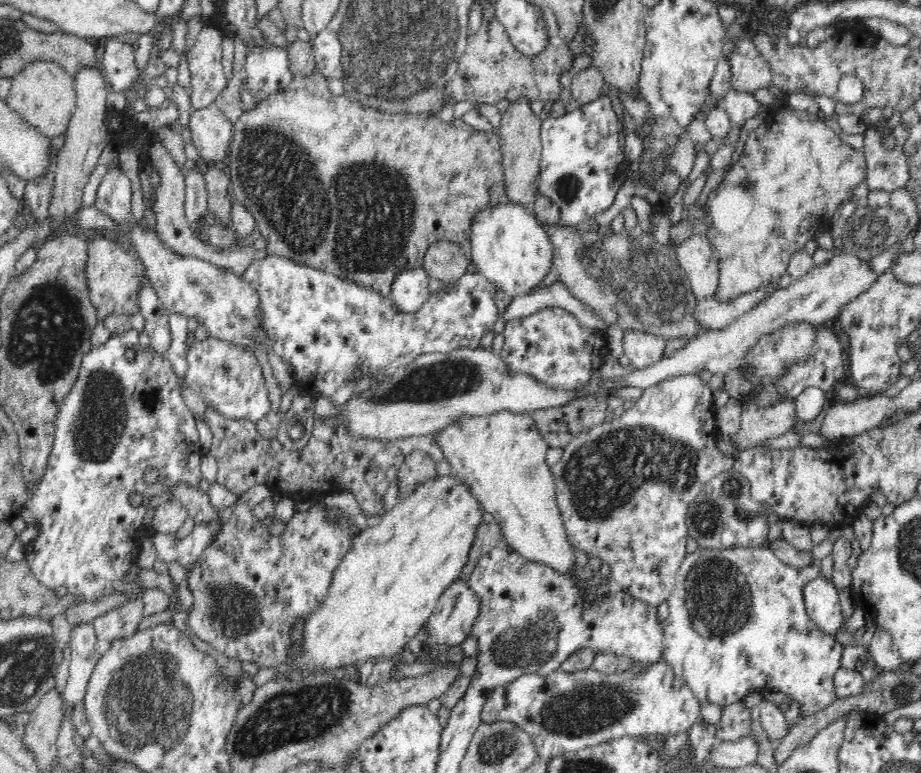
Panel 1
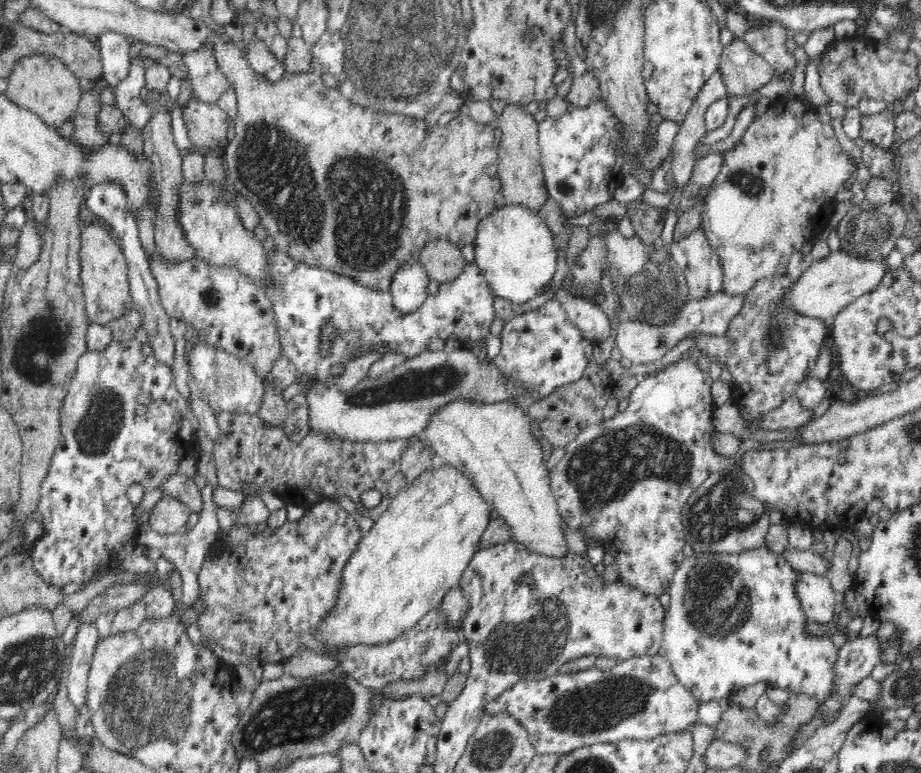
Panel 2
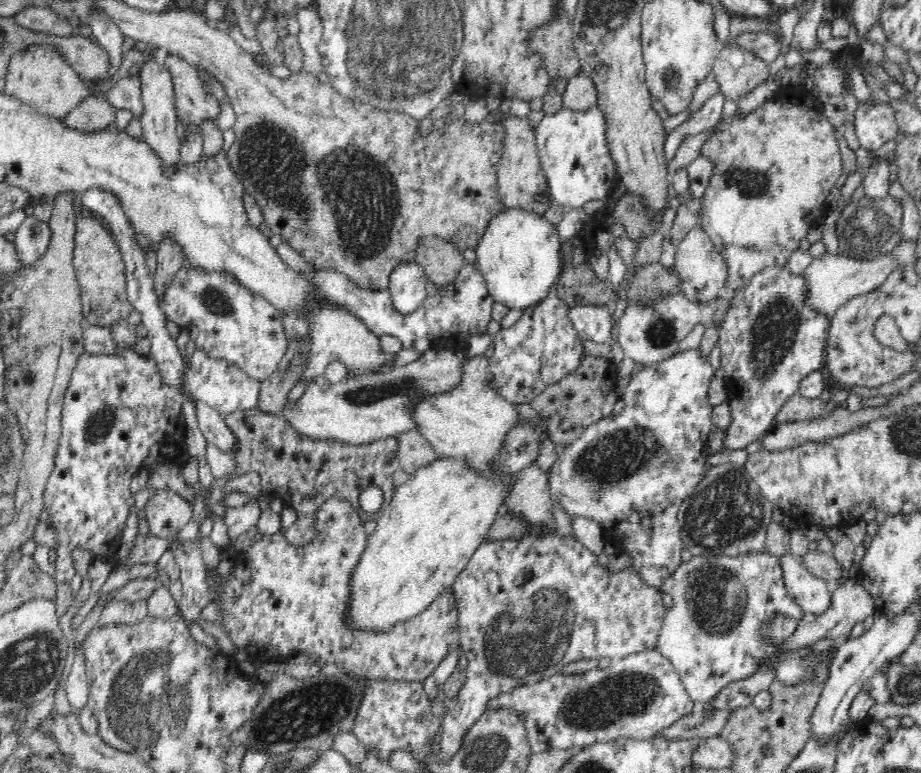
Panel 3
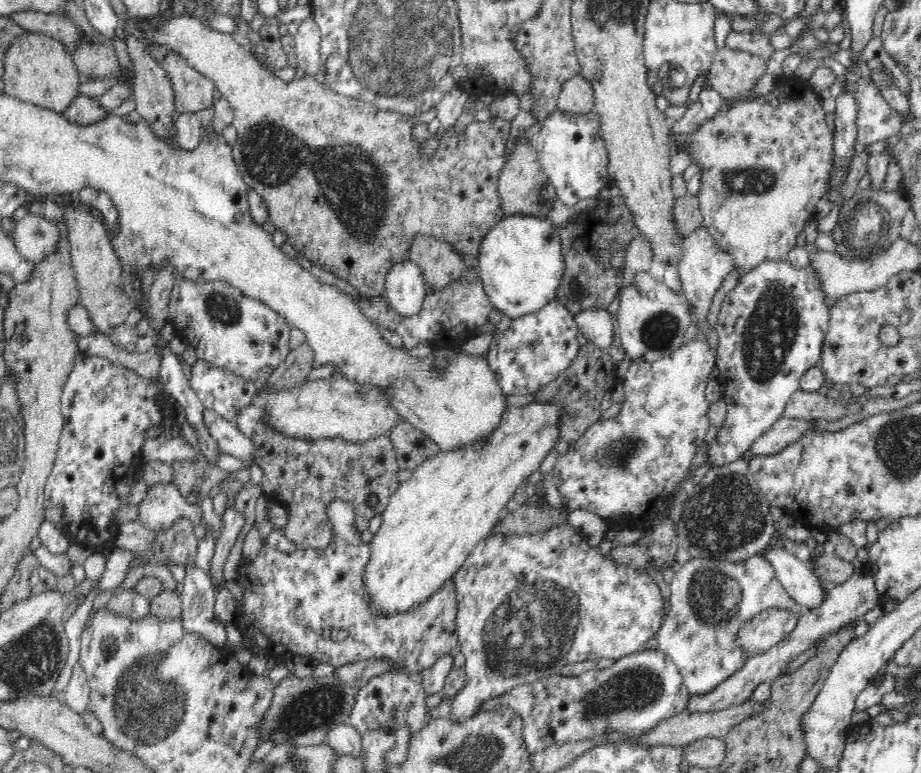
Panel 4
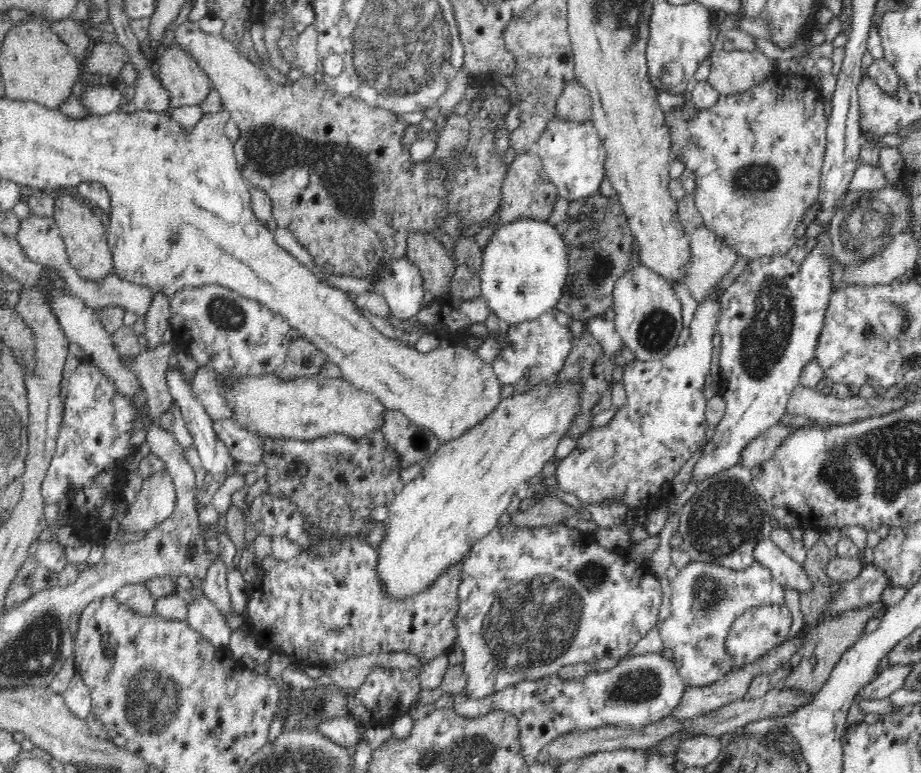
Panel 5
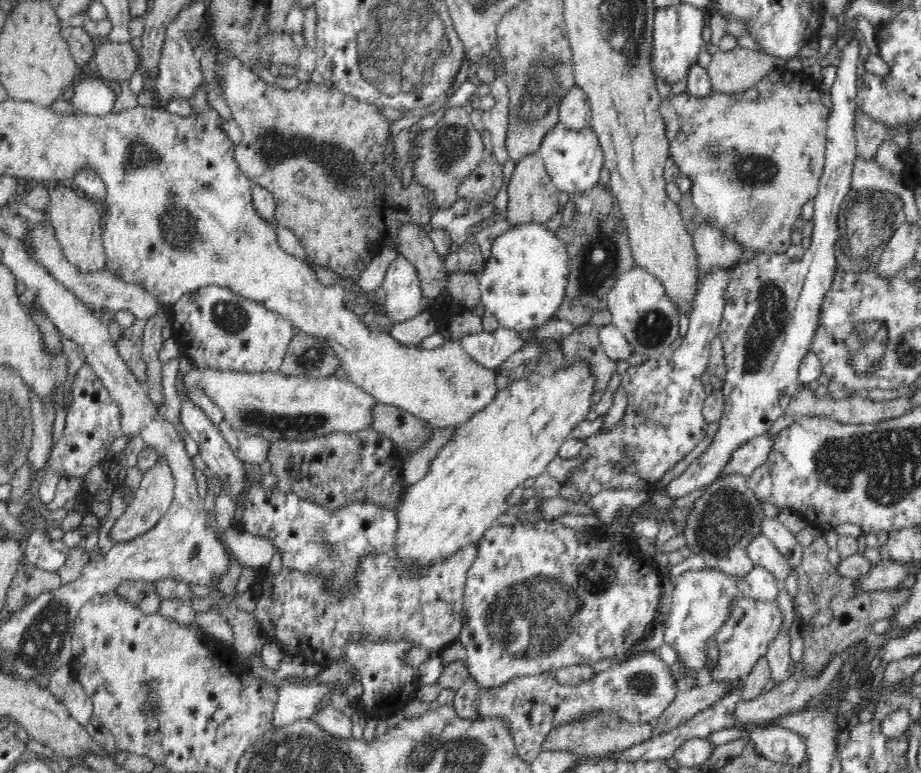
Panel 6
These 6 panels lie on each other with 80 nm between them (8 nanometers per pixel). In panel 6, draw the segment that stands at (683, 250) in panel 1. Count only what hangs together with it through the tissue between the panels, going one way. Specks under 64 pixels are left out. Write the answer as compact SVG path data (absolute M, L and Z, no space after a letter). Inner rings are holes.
M704 220L693 230L692 238L698 255L700 284L709 272L734 268L744 251L741 244L726 236L716 225Z

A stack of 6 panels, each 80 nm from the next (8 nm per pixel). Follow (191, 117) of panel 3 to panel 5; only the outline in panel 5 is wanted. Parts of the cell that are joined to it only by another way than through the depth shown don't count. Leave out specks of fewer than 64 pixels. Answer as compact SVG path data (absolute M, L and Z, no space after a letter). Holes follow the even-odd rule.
M168 39L159 51L158 77L170 93L171 109L200 106L210 92L211 81L194 56L177 42Z

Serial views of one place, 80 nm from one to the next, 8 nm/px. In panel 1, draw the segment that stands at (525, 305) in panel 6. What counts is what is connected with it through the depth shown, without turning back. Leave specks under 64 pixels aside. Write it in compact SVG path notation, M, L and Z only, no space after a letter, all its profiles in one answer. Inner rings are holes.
M508 200L484 207L472 221L471 262L498 289L510 297L526 296L541 286L552 268L553 246L531 209Z

